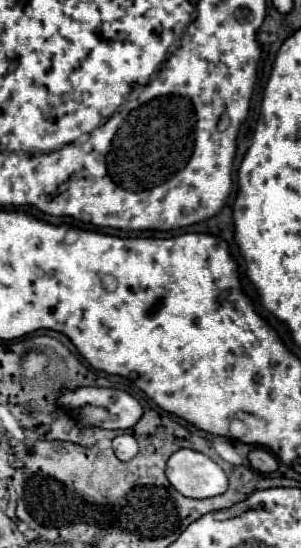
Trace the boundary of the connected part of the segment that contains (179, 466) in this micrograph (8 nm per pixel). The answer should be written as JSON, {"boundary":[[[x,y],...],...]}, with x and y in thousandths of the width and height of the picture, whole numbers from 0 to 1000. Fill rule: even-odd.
{"boundary":[[[601,819],[561,834],[555,874],[635,911],[688,911],[754,896],[748,859],[688,830],[635,819]]]}

